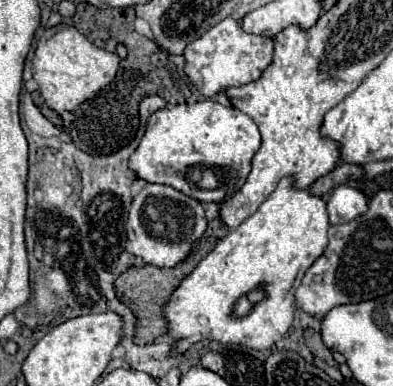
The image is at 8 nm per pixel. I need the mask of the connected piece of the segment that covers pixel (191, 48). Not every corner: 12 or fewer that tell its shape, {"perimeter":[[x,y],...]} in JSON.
{"perimeter":[[226,17],[184,49],[202,97],[256,81],[274,39]]}

